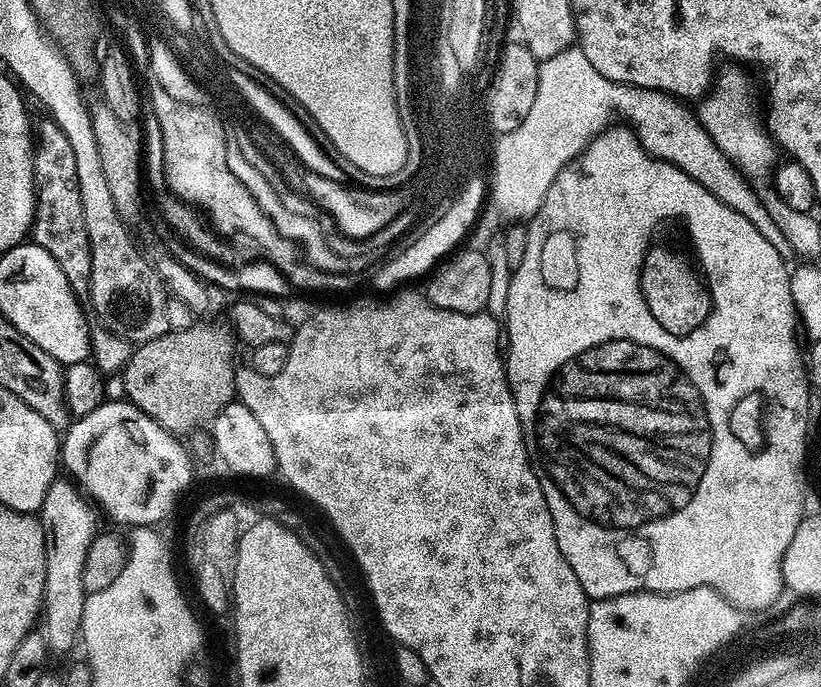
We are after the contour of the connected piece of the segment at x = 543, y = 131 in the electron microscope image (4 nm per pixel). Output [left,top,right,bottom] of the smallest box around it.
[490,46,794,262]

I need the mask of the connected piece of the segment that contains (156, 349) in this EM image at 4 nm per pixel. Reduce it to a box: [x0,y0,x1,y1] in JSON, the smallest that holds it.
[122,324,238,434]

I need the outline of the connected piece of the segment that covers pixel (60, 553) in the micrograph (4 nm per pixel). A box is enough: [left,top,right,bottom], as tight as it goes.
[38,478,102,653]

